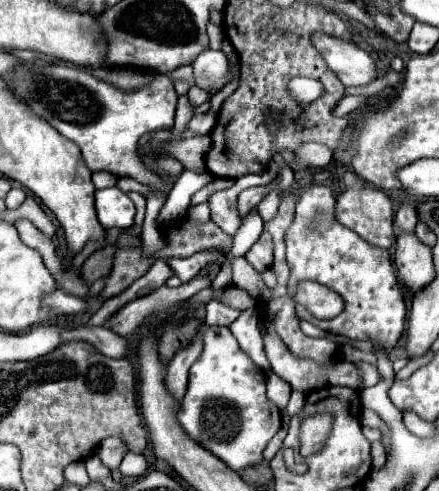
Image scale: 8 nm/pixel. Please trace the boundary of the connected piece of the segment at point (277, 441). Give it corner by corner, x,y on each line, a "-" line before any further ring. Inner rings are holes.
287,415
282,416
282,426
278,433
269,441
264,452
263,457
265,460
270,461
277,451
281,448
283,441
287,435
290,417

